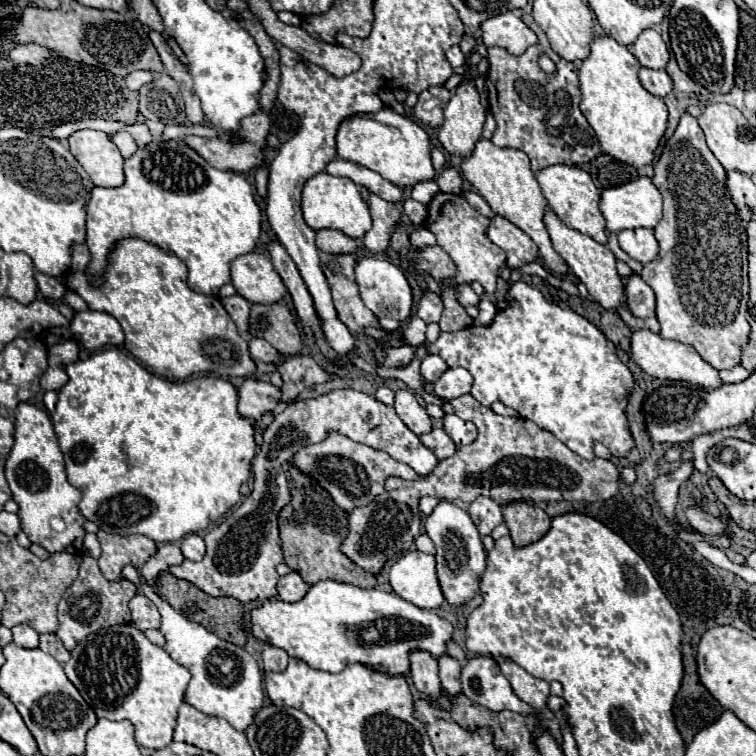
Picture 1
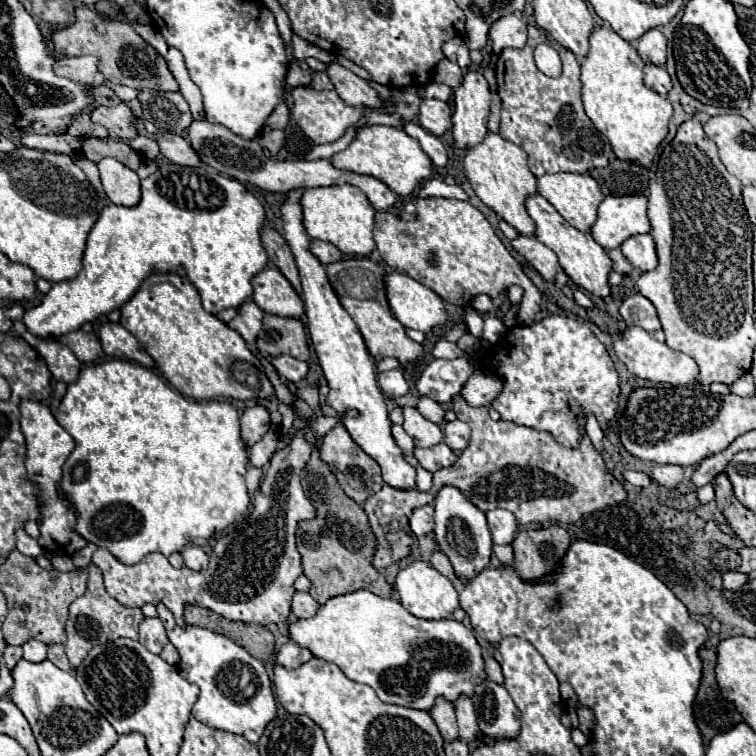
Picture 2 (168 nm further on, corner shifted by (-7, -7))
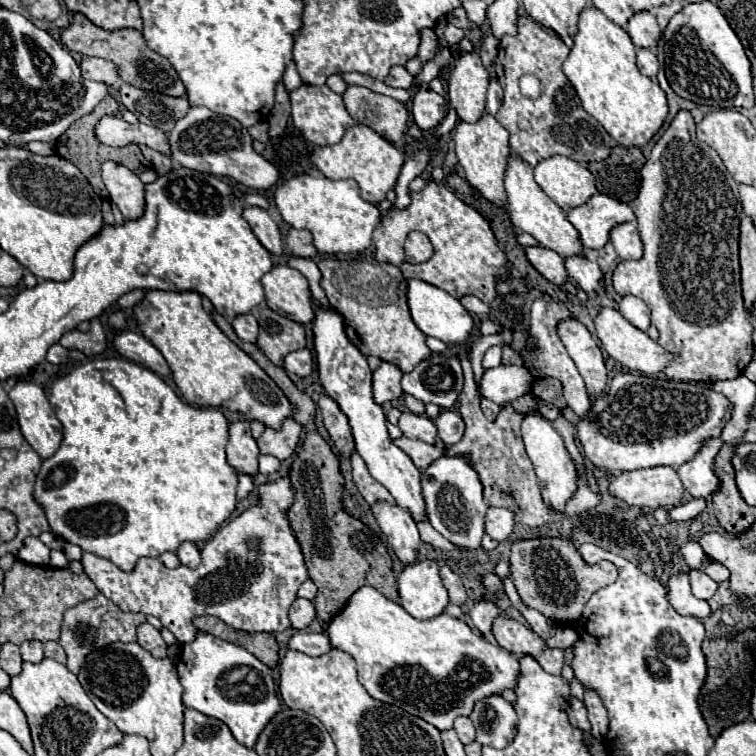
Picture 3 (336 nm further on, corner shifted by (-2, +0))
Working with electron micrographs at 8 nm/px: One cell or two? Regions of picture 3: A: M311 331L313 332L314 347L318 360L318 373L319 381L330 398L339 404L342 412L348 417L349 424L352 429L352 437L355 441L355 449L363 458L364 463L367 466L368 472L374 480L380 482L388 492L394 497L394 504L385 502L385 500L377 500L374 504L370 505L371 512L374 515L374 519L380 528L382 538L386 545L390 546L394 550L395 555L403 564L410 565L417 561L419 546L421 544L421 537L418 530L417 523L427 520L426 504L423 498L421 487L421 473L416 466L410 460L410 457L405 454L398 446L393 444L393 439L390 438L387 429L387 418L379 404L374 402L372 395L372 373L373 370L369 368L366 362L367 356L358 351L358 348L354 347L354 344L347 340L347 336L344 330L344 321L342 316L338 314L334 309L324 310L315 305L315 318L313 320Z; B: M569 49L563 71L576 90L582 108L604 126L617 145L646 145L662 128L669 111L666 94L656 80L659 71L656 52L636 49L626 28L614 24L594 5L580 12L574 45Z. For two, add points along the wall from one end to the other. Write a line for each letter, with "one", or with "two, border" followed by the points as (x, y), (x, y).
A: two, border (395, 504), (405, 509), (417, 522)
B: two, border (637, 49), (635, 62), (637, 68), (655, 80)

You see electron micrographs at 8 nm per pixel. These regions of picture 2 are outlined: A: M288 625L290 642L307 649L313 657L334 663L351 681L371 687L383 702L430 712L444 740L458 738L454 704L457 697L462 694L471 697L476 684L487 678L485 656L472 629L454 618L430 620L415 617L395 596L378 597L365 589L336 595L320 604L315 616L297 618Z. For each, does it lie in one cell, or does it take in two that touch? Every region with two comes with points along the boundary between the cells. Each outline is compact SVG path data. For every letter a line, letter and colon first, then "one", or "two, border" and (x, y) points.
A: two, border (453, 702), (438, 694), (430, 706), (430, 711)

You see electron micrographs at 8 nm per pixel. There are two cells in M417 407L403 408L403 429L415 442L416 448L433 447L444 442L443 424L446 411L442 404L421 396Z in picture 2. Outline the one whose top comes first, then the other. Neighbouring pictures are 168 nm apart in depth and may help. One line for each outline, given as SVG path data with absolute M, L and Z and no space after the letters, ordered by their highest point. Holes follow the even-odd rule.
M421 396L421 399L416 406L419 413L421 413L421 415L423 415L423 417L425 417L428 421L432 421L441 427L443 427L443 424L446 423L446 411L442 407L442 404L433 401L431 398Z
M415 407L403 408L403 429L415 442L416 448L433 447L444 442L443 427L428 421Z

